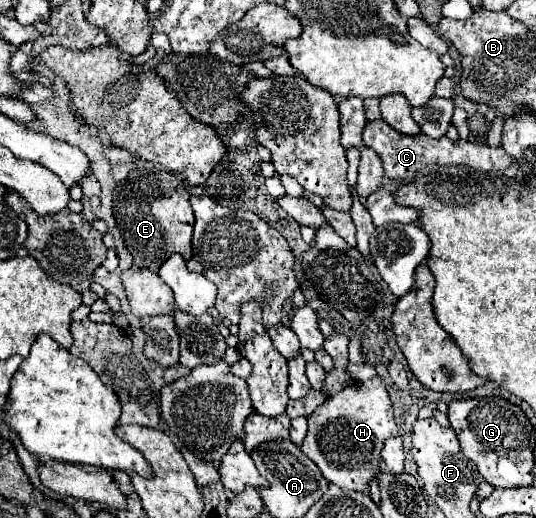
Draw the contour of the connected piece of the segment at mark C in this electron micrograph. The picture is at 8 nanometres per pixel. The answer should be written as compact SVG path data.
M469 116L467 118L467 126L469 130L473 132L475 136L475 142L469 142L469 140L461 140L461 146L449 138L427 138L425 134L419 134L419 136L405 136L405 134L399 134L397 130L393 130L387 122L383 120L375 120L375 122L369 122L363 130L363 142L373 148L381 162L383 162L383 168L385 168L385 178L393 180L393 182L411 182L411 180L417 180L419 176L427 174L431 166L469 166L469 168L475 168L475 170L483 170L483 172L503 172L507 170L511 164L515 164L515 158L511 158L503 146L489 146L487 142L481 142L483 138L487 138L489 134L489 124L485 120L485 116Z

